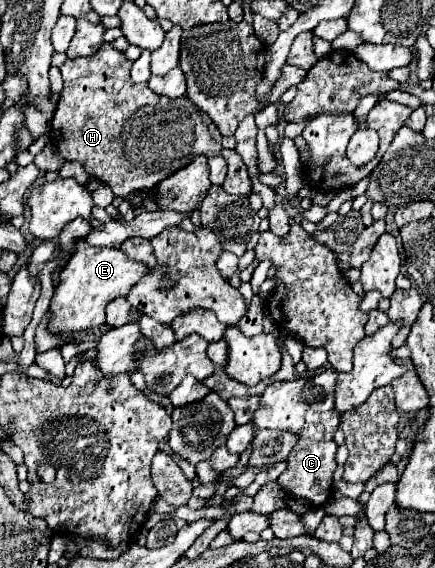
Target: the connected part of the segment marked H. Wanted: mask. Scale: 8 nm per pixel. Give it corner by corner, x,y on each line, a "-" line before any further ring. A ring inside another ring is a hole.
103,42
101,48
87,56
67,60
61,66
63,74
63,92
57,102
57,110
51,120
51,140
55,142
59,154
67,162
83,164
85,172
91,178
97,178
111,186
115,196
129,196
133,190
153,188
163,178
171,176
179,168
185,168
197,156
217,156
221,152
221,132
213,124
213,120
191,104
187,98
167,98
149,90
147,84
131,82
129,70
131,60
111,44

